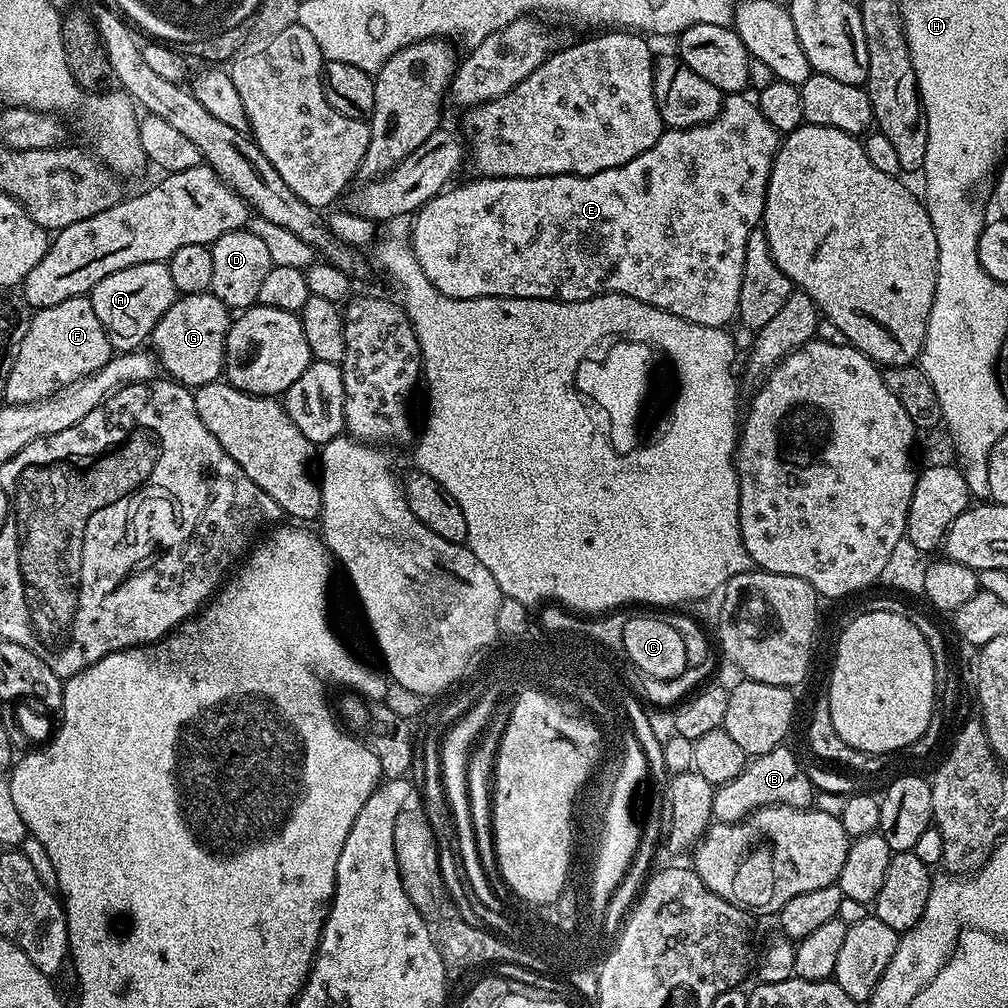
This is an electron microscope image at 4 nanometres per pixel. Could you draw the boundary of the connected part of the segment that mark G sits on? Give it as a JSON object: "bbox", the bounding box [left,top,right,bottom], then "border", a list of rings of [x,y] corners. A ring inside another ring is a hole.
{"bbox":[150,290,233,390],"border":[[[211,290],[181,295],[172,303],[154,328],[150,348],[169,377],[193,390],[204,384],[214,384],[224,371],[224,347],[233,317],[230,310]]]}

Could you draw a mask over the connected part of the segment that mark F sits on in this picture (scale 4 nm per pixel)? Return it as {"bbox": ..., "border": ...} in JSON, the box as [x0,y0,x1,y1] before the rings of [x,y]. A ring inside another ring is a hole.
{"bbox":[3,296,113,404],"border":[[[88,296],[66,298],[66,302],[58,302],[58,306],[35,309],[26,338],[22,338],[22,346],[18,346],[18,358],[14,358],[10,378],[6,378],[3,399],[10,404],[33,404],[45,400],[47,396],[77,384],[82,377],[94,374],[106,366],[113,355],[112,344],[102,322],[98,322],[98,314],[94,314]]]}

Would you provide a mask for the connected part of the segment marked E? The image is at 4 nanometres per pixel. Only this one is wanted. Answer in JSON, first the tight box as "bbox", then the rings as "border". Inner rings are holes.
{"bbox":[411,94,782,329],"border":[[[728,94],[725,95],[724,104],[720,108],[720,112],[710,122],[699,124],[693,128],[669,128],[658,138],[658,142],[654,146],[650,146],[650,150],[646,150],[642,154],[638,154],[638,158],[634,158],[630,162],[626,162],[621,168],[611,168],[610,170],[602,170],[598,174],[590,174],[589,176],[539,176],[538,178],[510,178],[509,176],[485,176],[483,178],[475,178],[469,184],[457,183],[455,186],[449,187],[447,190],[427,200],[420,207],[420,211],[415,213],[413,222],[413,232],[411,238],[412,253],[416,255],[418,266],[422,266],[422,274],[426,274],[426,278],[430,278],[430,282],[442,294],[446,294],[455,300],[469,300],[470,298],[486,298],[487,296],[513,296],[514,298],[538,298],[539,300],[565,300],[566,302],[578,302],[579,300],[588,300],[591,296],[601,296],[602,294],[622,294],[630,298],[638,298],[638,302],[646,302],[655,308],[666,310],[670,314],[674,314],[678,318],[686,318],[686,322],[697,324],[698,326],[710,326],[711,328],[727,329],[729,325],[737,319],[738,313],[738,294],[742,290],[742,266],[746,258],[746,242],[750,238],[750,234],[764,218],[764,203],[766,202],[766,186],[768,179],[772,173],[772,163],[776,157],[776,149],[780,147],[782,139],[781,133],[774,130],[774,126],[770,126],[770,122],[766,122],[766,118],[762,118],[760,109],[756,107],[751,99],[747,100],[744,94]]]}

